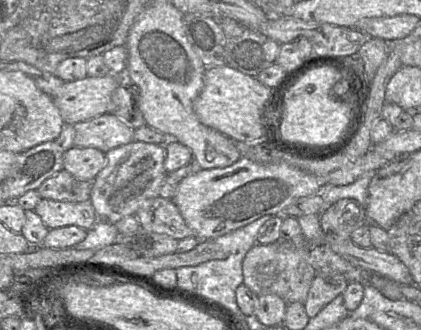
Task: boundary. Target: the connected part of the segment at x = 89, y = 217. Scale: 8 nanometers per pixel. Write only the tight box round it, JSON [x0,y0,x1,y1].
[33,198,98,231]

